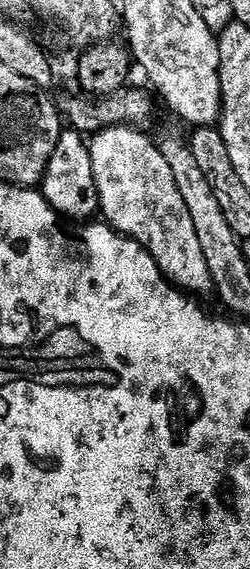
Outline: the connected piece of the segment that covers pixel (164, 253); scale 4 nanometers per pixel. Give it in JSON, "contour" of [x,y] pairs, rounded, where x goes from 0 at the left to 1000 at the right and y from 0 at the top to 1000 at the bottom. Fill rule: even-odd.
{"contour":[[[528,223],[420,225],[356,248],[404,378],[460,408],[484,408],[516,422],[576,432],[576,439],[608,446],[632,473],[700,506],[792,524],[812,524],[836,513],[844,518],[860,511],[856,490],[832,475],[832,453],[816,453],[784,397],[768,392],[768,376],[752,376],[752,362],[736,362],[720,327],[704,327],[704,313],[688,313],[688,292],[672,292],[644,258],[612,253],[576,234]]]}

